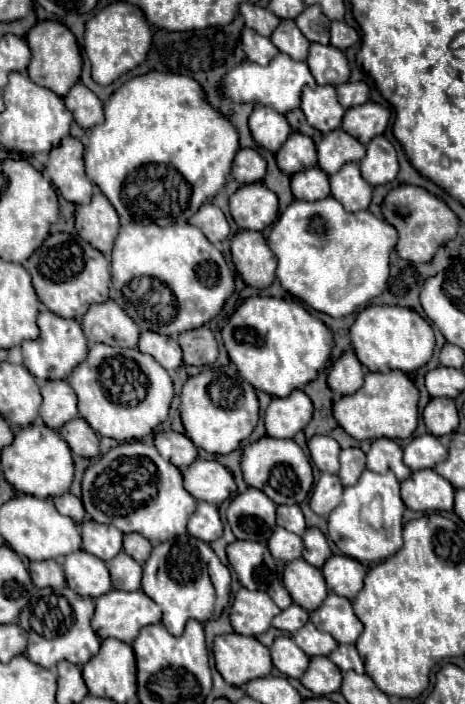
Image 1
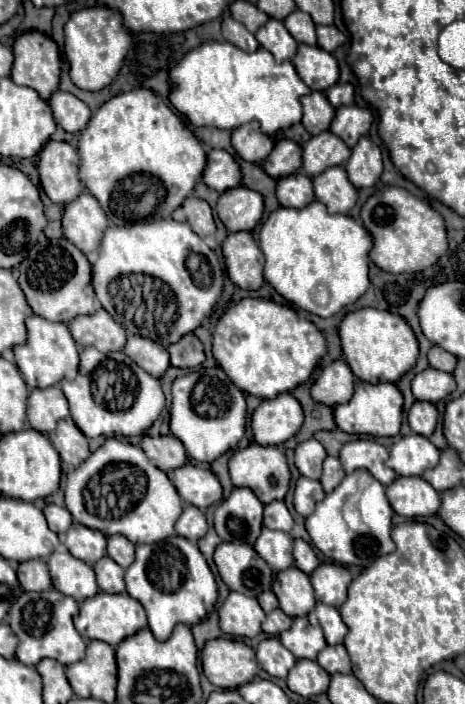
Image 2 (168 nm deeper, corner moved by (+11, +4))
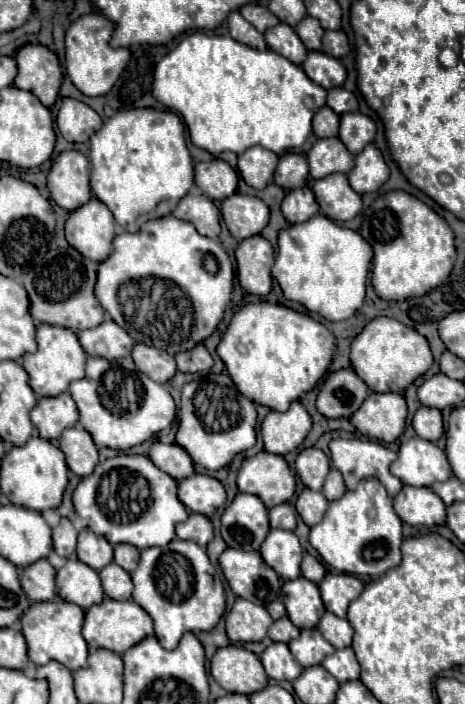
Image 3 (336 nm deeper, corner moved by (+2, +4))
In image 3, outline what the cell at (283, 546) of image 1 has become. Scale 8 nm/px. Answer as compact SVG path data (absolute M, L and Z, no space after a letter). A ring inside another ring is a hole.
M271 530L265 542L261 544L259 552L265 558L265 562L269 562L273 570L277 570L277 574L283 580L293 580L301 576L299 564L301 564L303 548L293 532Z

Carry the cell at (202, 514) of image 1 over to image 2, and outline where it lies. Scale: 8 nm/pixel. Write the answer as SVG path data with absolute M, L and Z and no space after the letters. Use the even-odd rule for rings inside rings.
M184 506L182 516L176 522L176 534L188 538L190 542L198 542L208 532L208 522L202 510L196 510L196 506Z

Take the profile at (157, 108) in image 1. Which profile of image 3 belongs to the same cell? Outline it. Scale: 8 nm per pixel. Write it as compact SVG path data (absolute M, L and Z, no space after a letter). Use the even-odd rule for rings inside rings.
M153 108L117 112L101 126L101 130L97 130L97 134L91 136L89 162L93 194L111 210L115 222L127 232L137 232L139 224L149 220L151 216L169 214L193 186L193 160L187 152L183 124L173 112L157 112Z

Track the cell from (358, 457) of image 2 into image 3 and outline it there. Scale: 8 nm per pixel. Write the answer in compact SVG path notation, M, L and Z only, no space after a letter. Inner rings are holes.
M333 438L329 442L329 452L331 452L329 454L329 460L331 460L333 468L337 468L341 472L347 490L353 490L357 486L357 482L361 482L365 478L377 478L385 486L385 490L387 490L387 494L391 498L403 488L403 482L389 472L389 464L393 460L397 460L397 454L391 452L389 448L385 448L379 442L359 440L359 438Z

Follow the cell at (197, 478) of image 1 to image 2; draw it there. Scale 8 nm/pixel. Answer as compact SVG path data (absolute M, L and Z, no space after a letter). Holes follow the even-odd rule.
M184 464L180 470L172 472L172 482L182 500L198 506L200 510L222 500L222 484L212 470Z

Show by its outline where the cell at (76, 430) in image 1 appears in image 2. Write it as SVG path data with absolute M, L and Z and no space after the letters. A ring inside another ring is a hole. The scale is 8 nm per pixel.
M64 418L64 422L58 422L56 430L52 430L48 438L52 440L60 458L70 466L80 466L90 456L88 438L84 438L72 418Z

